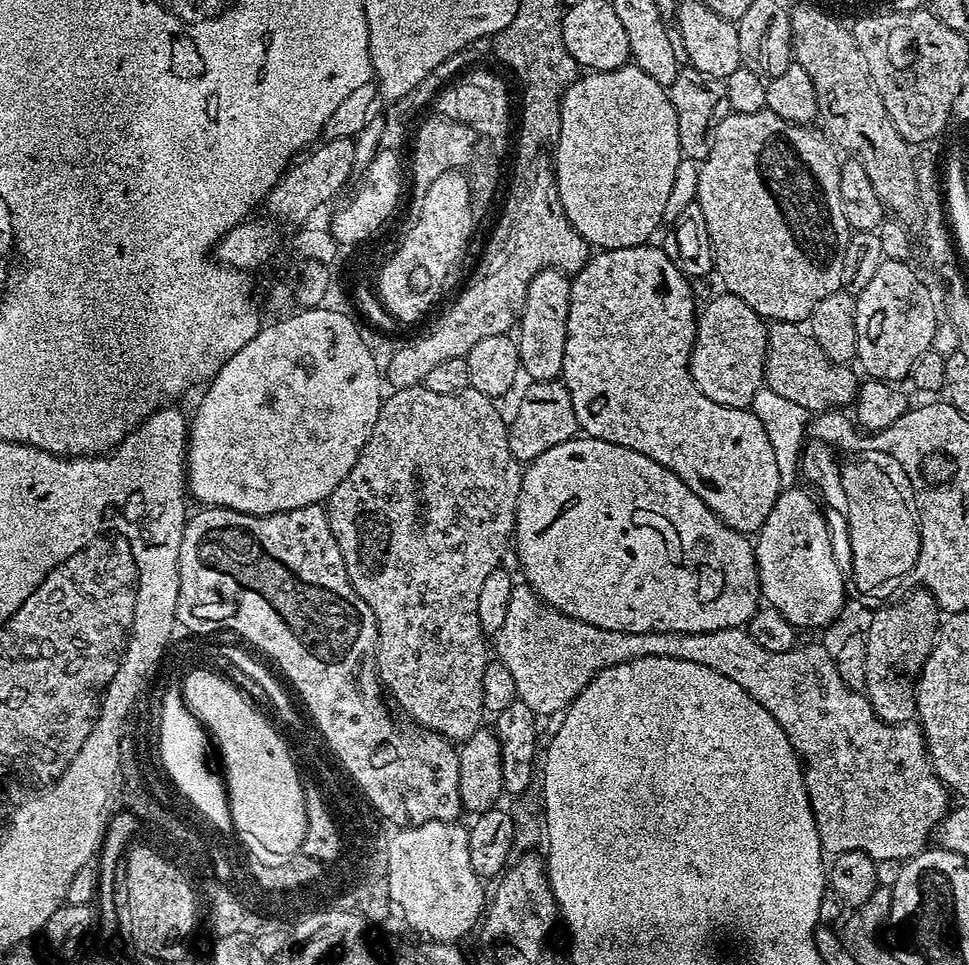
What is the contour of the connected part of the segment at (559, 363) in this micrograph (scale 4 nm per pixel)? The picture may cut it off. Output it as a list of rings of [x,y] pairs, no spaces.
[[[547,268],[530,282],[526,290],[526,302],[520,311],[518,332],[515,337],[520,355],[521,373],[529,381],[560,380],[564,370],[564,355],[566,354],[566,322],[570,314],[570,294],[572,281],[557,268]]]

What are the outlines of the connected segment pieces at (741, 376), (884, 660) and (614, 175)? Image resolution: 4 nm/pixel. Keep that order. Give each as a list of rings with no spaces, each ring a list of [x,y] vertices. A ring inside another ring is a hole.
[[[719,293],[697,317],[696,340],[689,356],[691,377],[706,398],[727,408],[748,408],[757,390],[763,387],[765,351],[768,349],[768,329],[763,317],[736,295]]]
[[[924,589],[914,590],[904,600],[878,609],[864,632],[867,642],[864,693],[876,716],[888,724],[907,724],[917,717],[915,676],[929,656],[940,625],[936,600]]]
[[[631,62],[618,70],[581,75],[560,100],[560,129],[554,141],[555,148],[554,171],[562,210],[566,210],[566,218],[587,244],[596,250],[607,250],[633,248],[653,239],[656,227],[664,224],[674,170],[678,170],[678,162],[682,159],[678,118],[662,85]]]

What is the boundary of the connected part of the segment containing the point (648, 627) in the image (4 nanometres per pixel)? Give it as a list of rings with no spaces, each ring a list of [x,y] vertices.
[[[580,434],[571,440],[562,442],[558,446],[550,446],[550,450],[546,450],[546,454],[538,454],[538,458],[531,461],[531,463],[523,469],[520,478],[518,506],[516,507],[514,552],[515,548],[516,556],[520,559],[521,566],[524,567],[524,576],[528,579],[525,580],[527,587],[531,588],[541,600],[546,601],[554,610],[558,610],[570,618],[578,618],[582,622],[590,622],[590,626],[602,626],[602,630],[622,630],[630,634],[646,634],[647,632],[713,632],[714,630],[726,630],[727,628],[744,628],[748,621],[752,619],[752,615],[758,611],[758,605],[762,600],[760,582],[756,578],[756,549],[753,541],[749,539],[745,533],[734,530],[730,526],[723,524],[714,514],[714,510],[710,510],[710,508],[698,498],[698,494],[694,494],[694,492],[686,486],[686,482],[682,482],[682,478],[678,478],[678,474],[674,474],[670,470],[666,470],[666,466],[654,462],[654,458],[650,458],[646,454],[638,454],[638,450],[630,450],[626,446],[618,446],[614,442],[606,442],[605,440],[594,438],[593,436]]]

